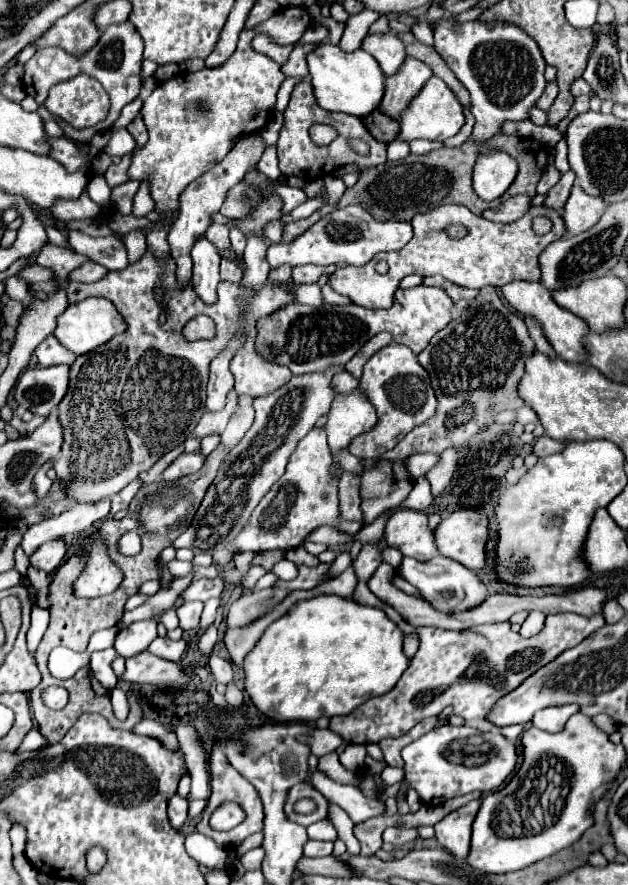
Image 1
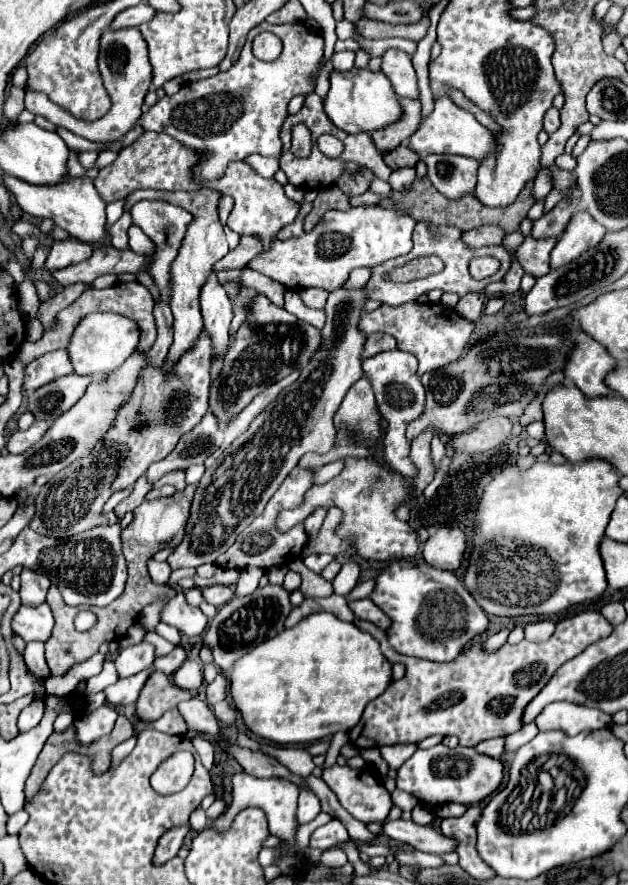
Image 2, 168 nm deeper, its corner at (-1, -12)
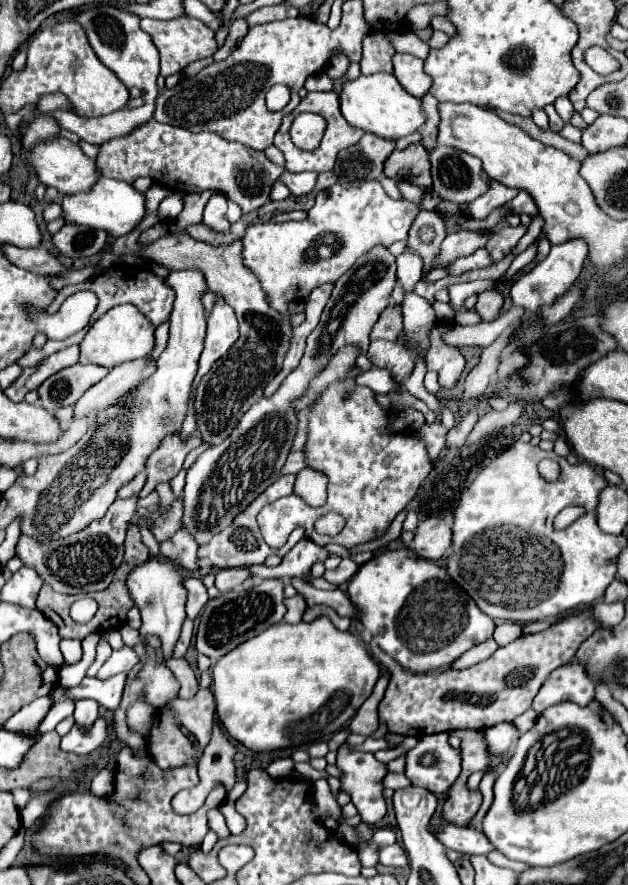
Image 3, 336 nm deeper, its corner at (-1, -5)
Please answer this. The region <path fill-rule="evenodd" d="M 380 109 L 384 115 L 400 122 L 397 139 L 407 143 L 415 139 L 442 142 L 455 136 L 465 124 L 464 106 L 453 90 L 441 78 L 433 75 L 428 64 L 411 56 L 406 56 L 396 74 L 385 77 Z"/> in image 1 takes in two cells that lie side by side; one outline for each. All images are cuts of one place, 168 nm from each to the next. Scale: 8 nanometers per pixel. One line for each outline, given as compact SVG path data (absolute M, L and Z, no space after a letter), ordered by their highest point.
M406 56L402 67L396 74L385 77L384 94L380 102L380 109L384 115L399 120L403 109L409 105L415 94L421 90L433 71L428 64L416 58Z
M431 75L421 90L415 94L414 99L411 99L409 105L403 109L398 122L400 122L397 135L399 140L407 143L415 139L442 142L455 136L465 124L464 106L441 78Z

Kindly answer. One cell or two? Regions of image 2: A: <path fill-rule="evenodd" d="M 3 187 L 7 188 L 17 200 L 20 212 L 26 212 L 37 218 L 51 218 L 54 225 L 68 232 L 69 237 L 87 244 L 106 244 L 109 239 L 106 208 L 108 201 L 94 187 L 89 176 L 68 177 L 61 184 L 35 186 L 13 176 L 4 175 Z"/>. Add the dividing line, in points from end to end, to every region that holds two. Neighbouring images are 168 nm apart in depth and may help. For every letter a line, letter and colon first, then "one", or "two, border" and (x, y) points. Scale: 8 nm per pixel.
A: one

